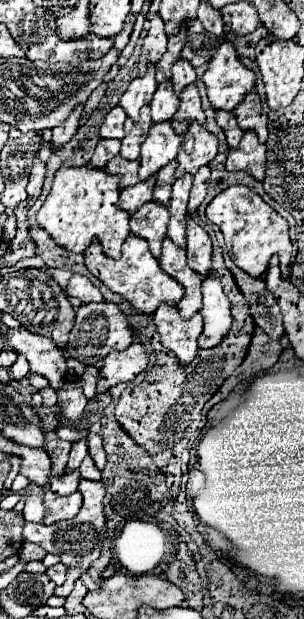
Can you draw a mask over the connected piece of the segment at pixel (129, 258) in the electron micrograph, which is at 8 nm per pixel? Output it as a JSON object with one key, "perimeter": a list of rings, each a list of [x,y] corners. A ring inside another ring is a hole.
{"perimeter":[[[133,234],[125,240],[123,256],[121,256],[119,260],[107,258],[107,256],[103,254],[101,244],[99,244],[97,240],[91,242],[91,246],[83,252],[83,256],[85,256],[85,266],[87,266],[87,270],[89,270],[95,278],[99,278],[111,292],[121,294],[121,296],[123,296],[137,312],[141,312],[141,314],[153,314],[153,312],[157,310],[157,306],[163,304],[163,302],[175,306],[175,304],[181,300],[183,292],[185,292],[185,290],[181,290],[181,286],[179,286],[177,280],[169,278],[169,276],[161,270],[159,262],[157,262],[157,260],[153,258],[153,254],[149,252],[147,242],[141,240],[141,238],[137,238],[137,236],[133,236]]]}

